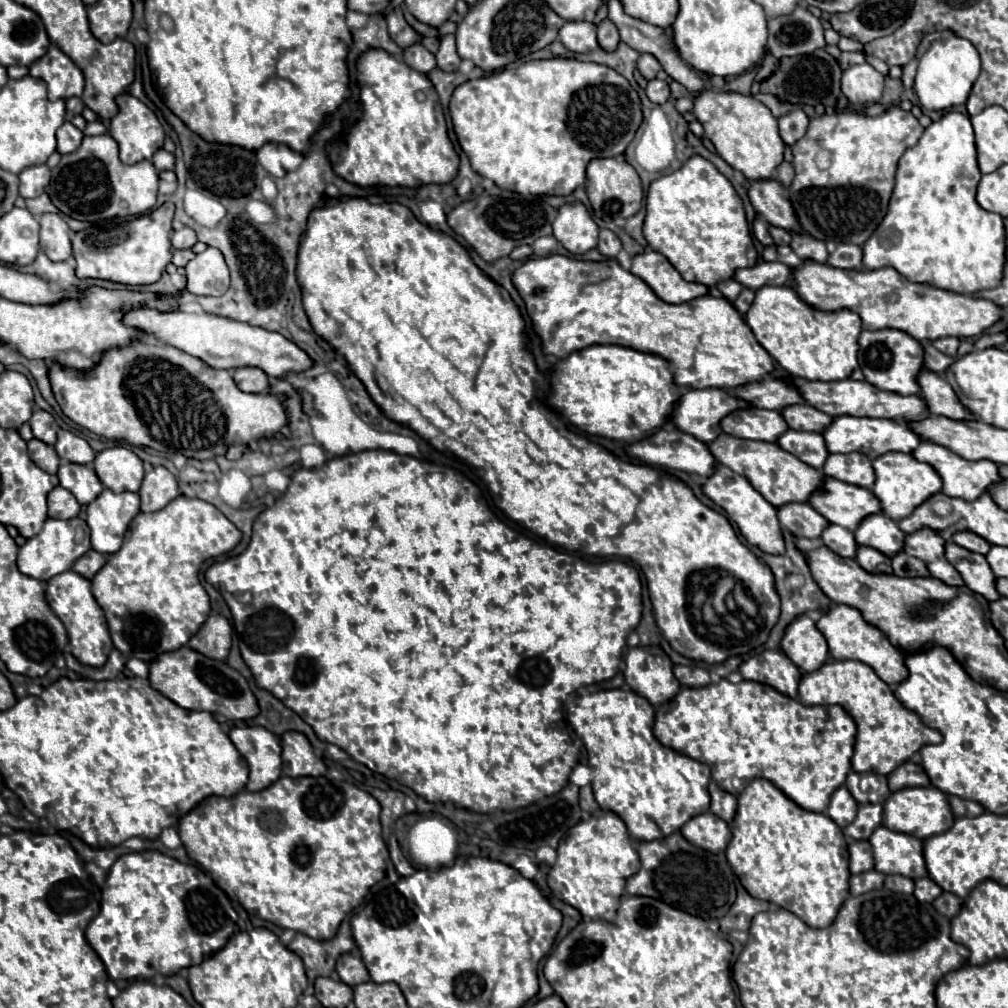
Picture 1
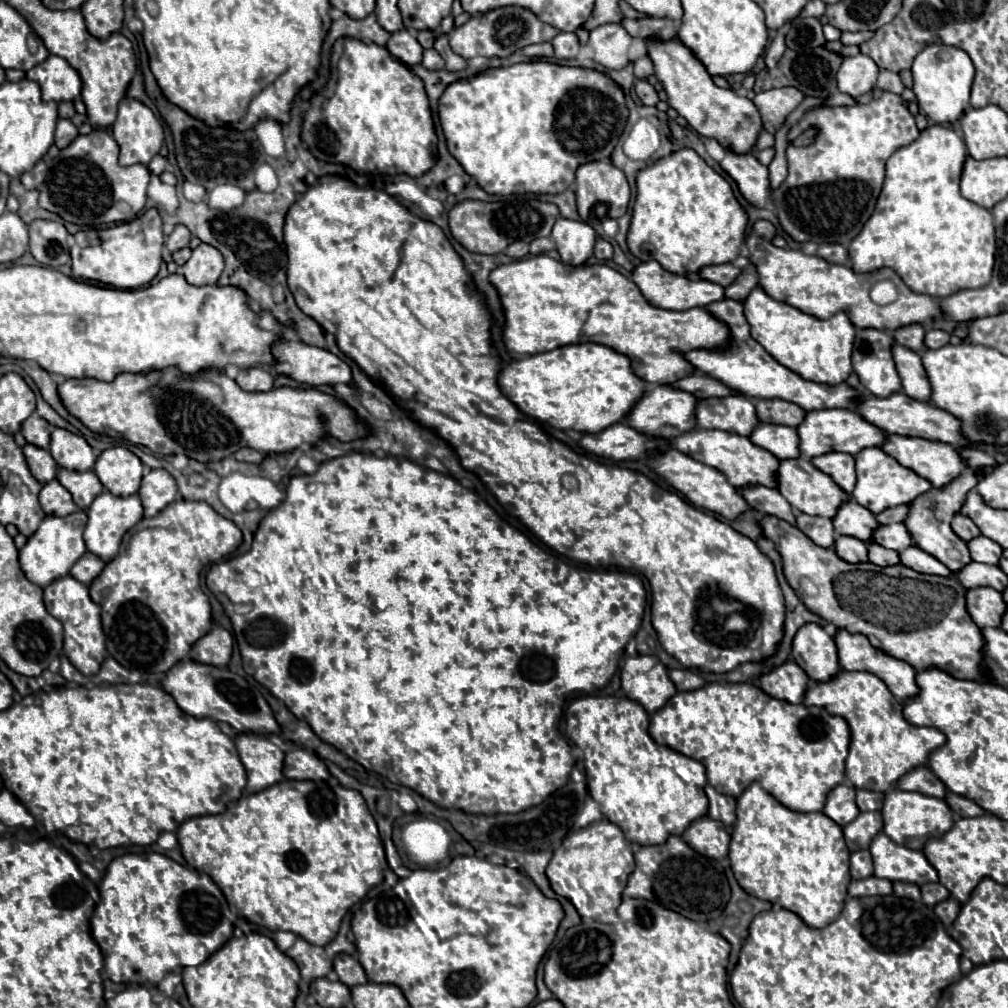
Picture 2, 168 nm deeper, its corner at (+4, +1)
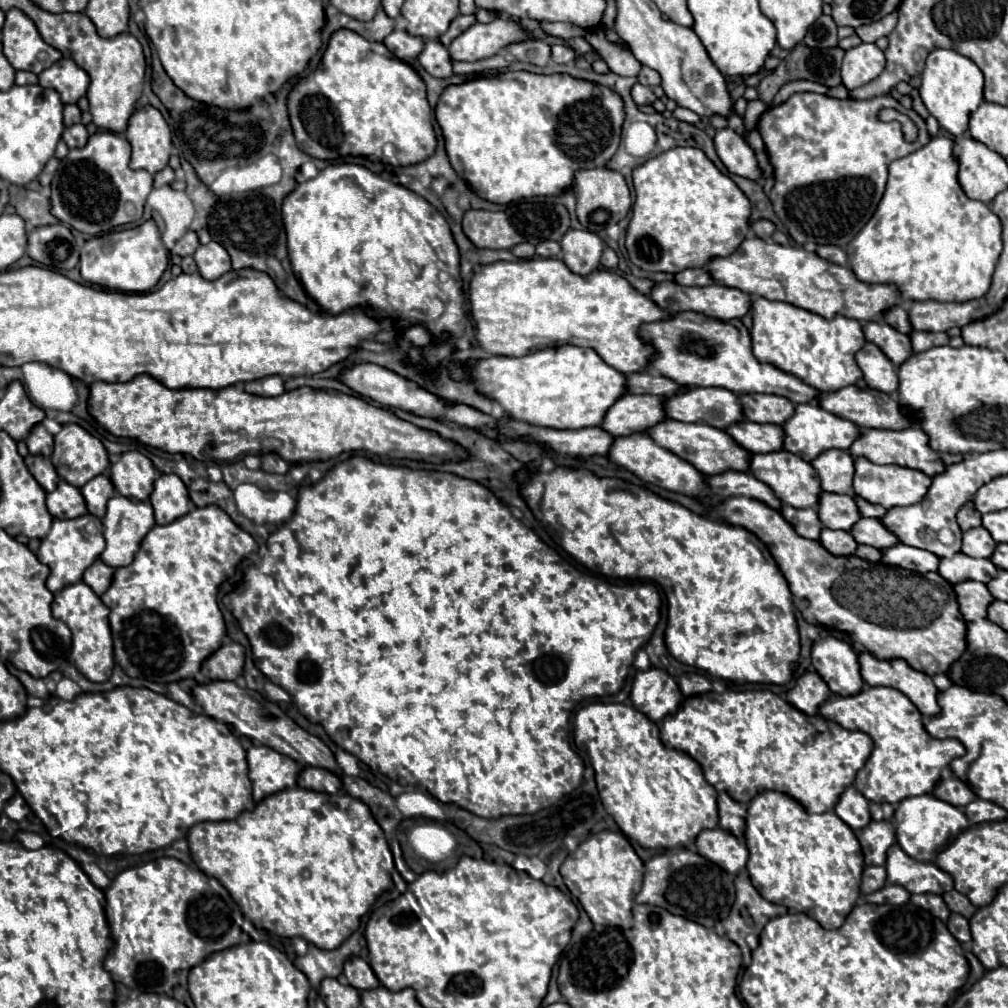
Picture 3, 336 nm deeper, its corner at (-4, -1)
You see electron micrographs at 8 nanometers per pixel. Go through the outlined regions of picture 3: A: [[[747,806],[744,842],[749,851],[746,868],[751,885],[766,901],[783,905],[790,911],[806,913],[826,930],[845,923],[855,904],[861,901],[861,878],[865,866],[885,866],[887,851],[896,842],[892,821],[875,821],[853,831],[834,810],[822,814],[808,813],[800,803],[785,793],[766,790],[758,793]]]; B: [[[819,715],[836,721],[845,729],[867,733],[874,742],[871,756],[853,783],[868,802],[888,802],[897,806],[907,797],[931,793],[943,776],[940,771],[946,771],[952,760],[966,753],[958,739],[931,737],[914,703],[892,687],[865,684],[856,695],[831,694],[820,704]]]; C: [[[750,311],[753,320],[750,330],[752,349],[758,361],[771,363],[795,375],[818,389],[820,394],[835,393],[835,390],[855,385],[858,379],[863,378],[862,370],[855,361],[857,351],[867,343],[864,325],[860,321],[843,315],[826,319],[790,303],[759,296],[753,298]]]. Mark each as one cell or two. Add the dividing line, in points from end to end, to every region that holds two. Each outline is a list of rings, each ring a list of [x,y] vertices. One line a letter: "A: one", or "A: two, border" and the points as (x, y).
A: two, border (855, 831), (854, 834), (861, 849), (862, 860), (865, 865)
B: one
C: one

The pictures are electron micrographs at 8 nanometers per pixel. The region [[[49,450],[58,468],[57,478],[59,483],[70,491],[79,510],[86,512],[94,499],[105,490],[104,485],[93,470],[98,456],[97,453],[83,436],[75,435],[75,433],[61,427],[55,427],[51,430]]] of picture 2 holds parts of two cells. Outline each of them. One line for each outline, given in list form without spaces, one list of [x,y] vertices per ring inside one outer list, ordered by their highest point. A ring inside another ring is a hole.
[[[61,427],[51,430],[49,450],[57,468],[68,471],[93,470],[98,456],[83,436]]]
[[[58,469],[57,478],[59,483],[70,491],[79,510],[85,512],[92,505],[94,499],[105,490],[94,470],[68,471],[68,469]]]

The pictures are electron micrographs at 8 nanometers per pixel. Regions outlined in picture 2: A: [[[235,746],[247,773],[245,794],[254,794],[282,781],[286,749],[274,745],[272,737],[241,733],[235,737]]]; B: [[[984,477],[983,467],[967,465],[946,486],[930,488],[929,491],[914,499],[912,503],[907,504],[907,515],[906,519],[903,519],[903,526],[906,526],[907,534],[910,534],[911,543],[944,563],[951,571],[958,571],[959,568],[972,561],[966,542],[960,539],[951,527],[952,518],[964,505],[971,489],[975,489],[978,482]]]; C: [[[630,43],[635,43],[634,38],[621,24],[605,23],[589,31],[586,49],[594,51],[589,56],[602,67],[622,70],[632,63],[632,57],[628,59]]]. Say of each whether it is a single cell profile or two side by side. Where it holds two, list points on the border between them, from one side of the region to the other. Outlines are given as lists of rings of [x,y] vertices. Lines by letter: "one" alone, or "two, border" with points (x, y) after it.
A: one
B: one
C: one

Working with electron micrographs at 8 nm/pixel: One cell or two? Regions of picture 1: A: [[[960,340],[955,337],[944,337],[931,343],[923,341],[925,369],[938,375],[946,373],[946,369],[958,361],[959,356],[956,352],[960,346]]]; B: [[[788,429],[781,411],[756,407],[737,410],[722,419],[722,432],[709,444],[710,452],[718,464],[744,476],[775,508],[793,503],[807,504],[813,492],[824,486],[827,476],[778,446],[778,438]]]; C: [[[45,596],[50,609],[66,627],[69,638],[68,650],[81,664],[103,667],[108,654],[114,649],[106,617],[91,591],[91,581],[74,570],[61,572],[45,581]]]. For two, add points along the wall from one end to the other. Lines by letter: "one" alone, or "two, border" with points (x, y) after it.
A: two, border (931, 342), (939, 351), (956, 356)
B: two, border (722, 432), (736, 437), (774, 441), (776, 443)
C: one

